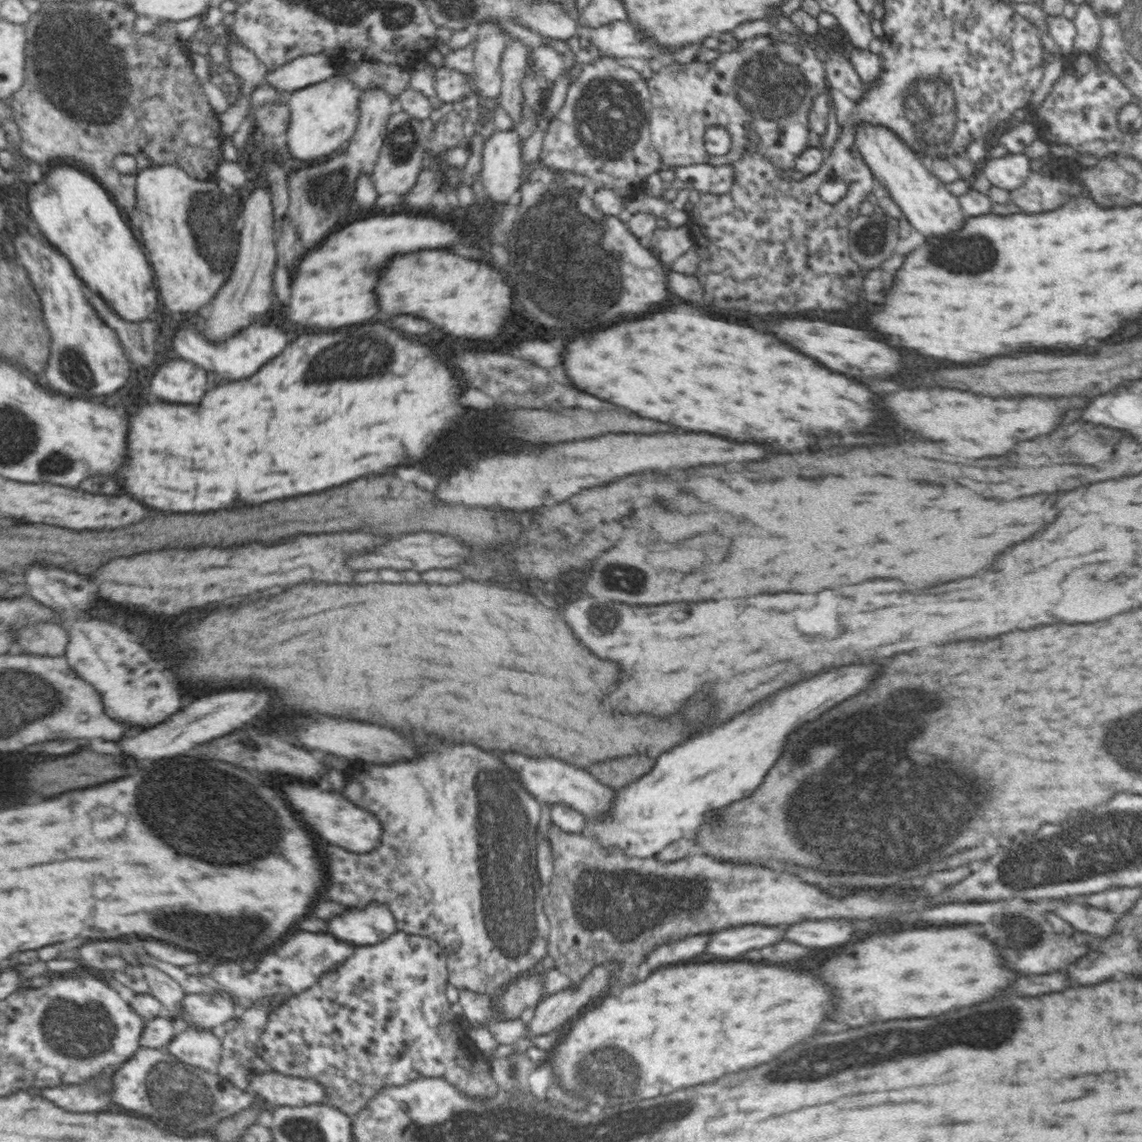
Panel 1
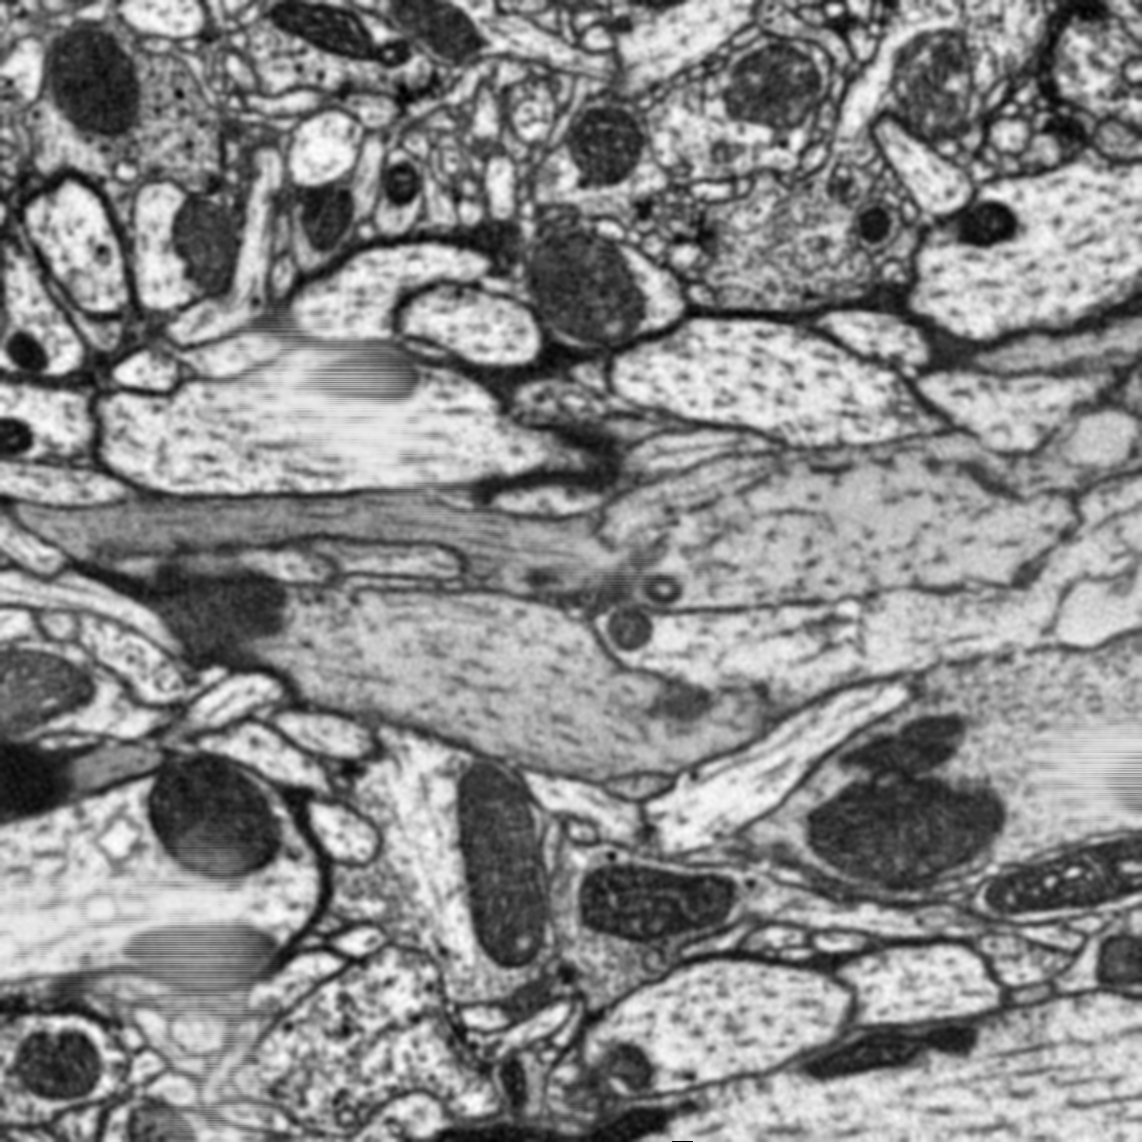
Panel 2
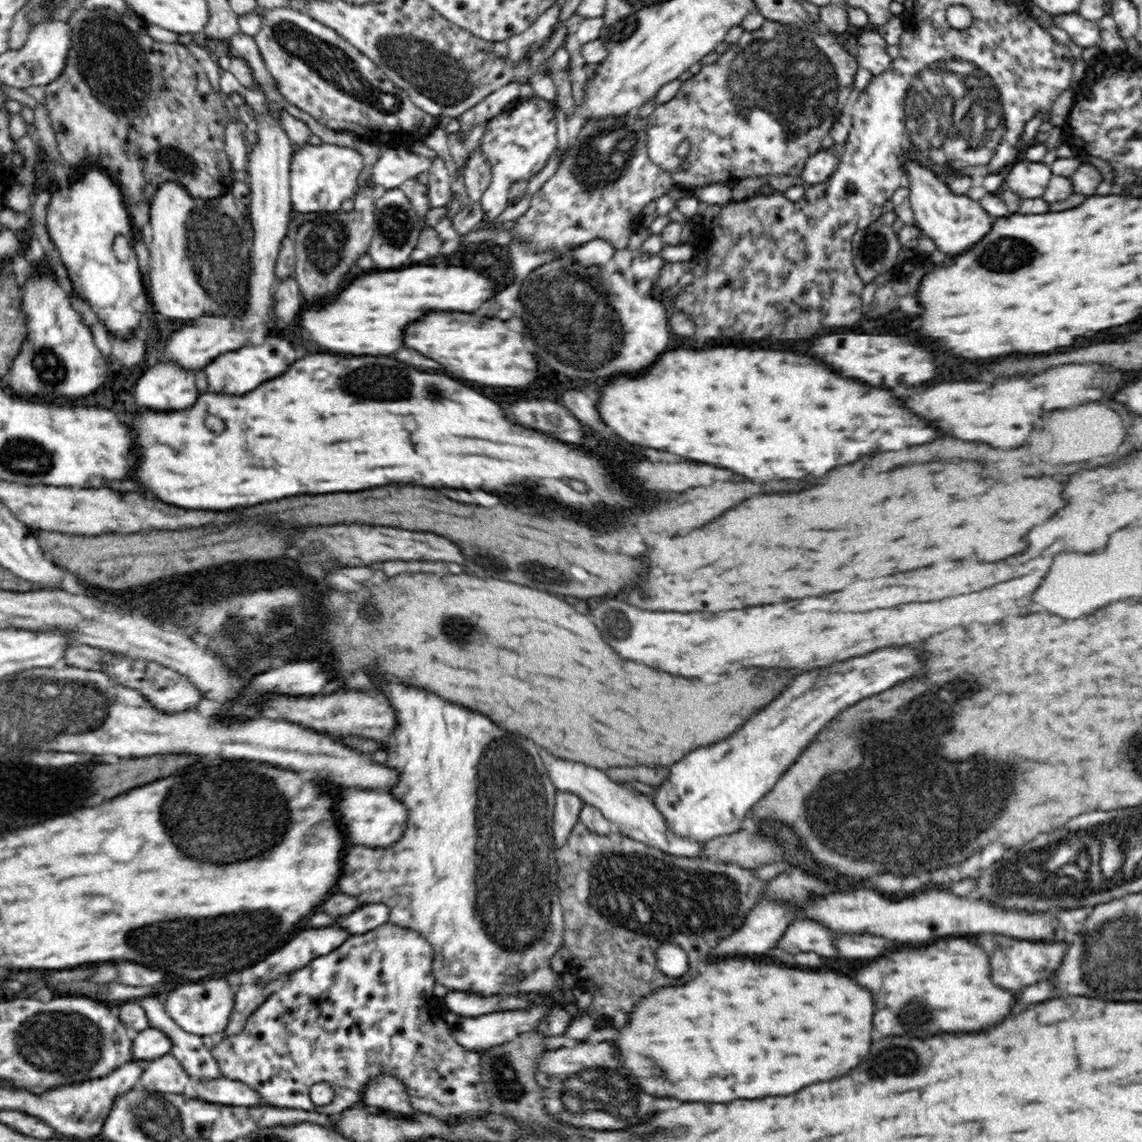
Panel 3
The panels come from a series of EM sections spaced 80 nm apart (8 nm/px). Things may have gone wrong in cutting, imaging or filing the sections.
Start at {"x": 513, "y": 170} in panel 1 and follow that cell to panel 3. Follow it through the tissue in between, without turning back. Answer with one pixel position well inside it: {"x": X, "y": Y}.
{"x": 520, "y": 139}

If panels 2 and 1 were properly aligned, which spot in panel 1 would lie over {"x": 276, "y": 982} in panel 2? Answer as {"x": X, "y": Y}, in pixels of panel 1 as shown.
{"x": 293, "y": 963}

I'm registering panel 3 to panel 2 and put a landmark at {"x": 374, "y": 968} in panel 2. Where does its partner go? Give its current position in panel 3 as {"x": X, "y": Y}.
{"x": 362, "y": 942}

